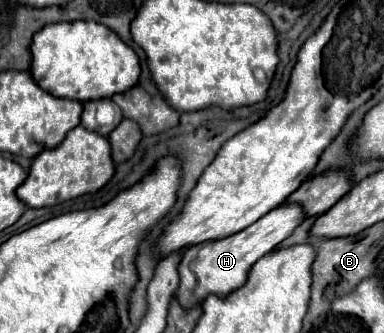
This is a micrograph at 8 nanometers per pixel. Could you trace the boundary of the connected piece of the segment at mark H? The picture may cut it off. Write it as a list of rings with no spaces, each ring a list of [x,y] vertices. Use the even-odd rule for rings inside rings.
[[[287,202],[261,216],[253,226],[247,226],[227,238],[209,240],[191,246],[179,264],[181,284],[177,288],[177,298],[181,306],[191,308],[193,302],[203,302],[209,294],[227,294],[229,290],[235,290],[239,284],[247,280],[249,268],[265,252],[271,252],[279,242],[289,238],[305,218],[307,218],[305,208],[299,202],[291,202],[291,204]]]

